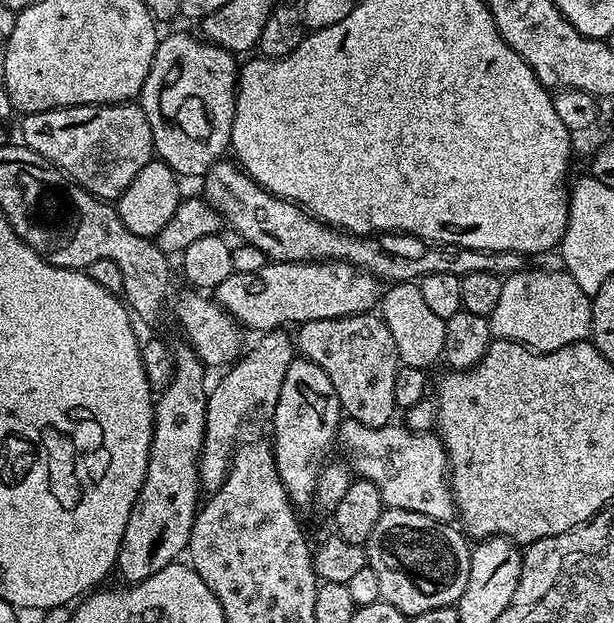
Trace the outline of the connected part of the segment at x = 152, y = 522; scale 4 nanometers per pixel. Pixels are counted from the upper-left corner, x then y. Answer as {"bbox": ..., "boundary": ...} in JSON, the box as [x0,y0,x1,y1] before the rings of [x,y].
{"bbox":[115,344,209,584],"boundary":[[[184,344],[181,345],[182,348],[179,351],[175,351],[174,357],[176,359],[176,371],[172,374],[172,379],[168,387],[162,391],[159,391],[158,397],[155,399],[154,405],[156,411],[154,412],[154,424],[152,425],[152,443],[150,444],[150,456],[148,457],[148,467],[146,468],[146,476],[144,477],[144,483],[142,488],[138,492],[136,497],[136,503],[134,508],[130,512],[130,520],[126,520],[126,532],[122,536],[120,541],[120,551],[116,557],[115,569],[120,570],[120,574],[125,579],[123,580],[128,584],[135,584],[146,580],[150,576],[154,576],[154,572],[162,572],[162,568],[173,565],[177,561],[176,557],[179,554],[183,555],[188,549],[188,541],[190,540],[191,526],[195,522],[198,507],[201,505],[202,497],[202,487],[200,485],[200,474],[199,474],[199,464],[200,464],[200,454],[203,452],[203,440],[204,440],[204,429],[206,428],[207,420],[207,402],[209,395],[209,387],[204,387],[204,373],[206,373],[206,367],[203,362],[201,362],[200,357],[193,352],[192,347]]]}

